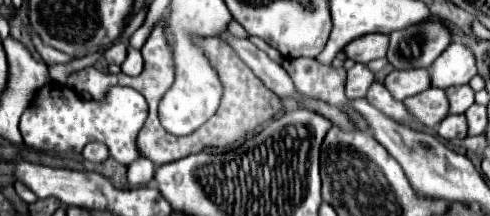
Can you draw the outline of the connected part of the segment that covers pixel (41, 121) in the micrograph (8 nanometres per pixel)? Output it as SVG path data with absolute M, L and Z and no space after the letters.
M45 84L37 90L33 108L27 108L21 116L21 136L27 146L37 150L53 152L81 152L87 142L105 142L111 156L121 164L131 164L137 160L137 132L141 130L147 118L147 102L133 88L115 86L109 90L109 96L103 104L83 102L71 88L61 84Z

